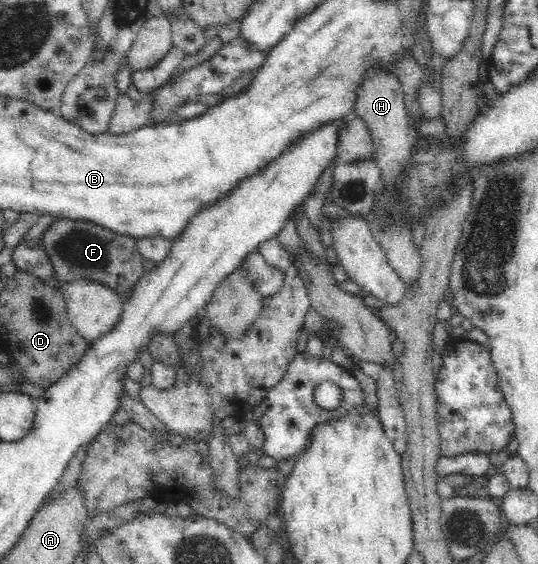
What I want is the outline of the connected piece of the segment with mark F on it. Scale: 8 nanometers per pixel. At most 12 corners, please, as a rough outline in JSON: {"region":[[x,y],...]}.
{"region":[[56,219],[38,245],[55,282],[123,300],[147,272],[137,239]]}

